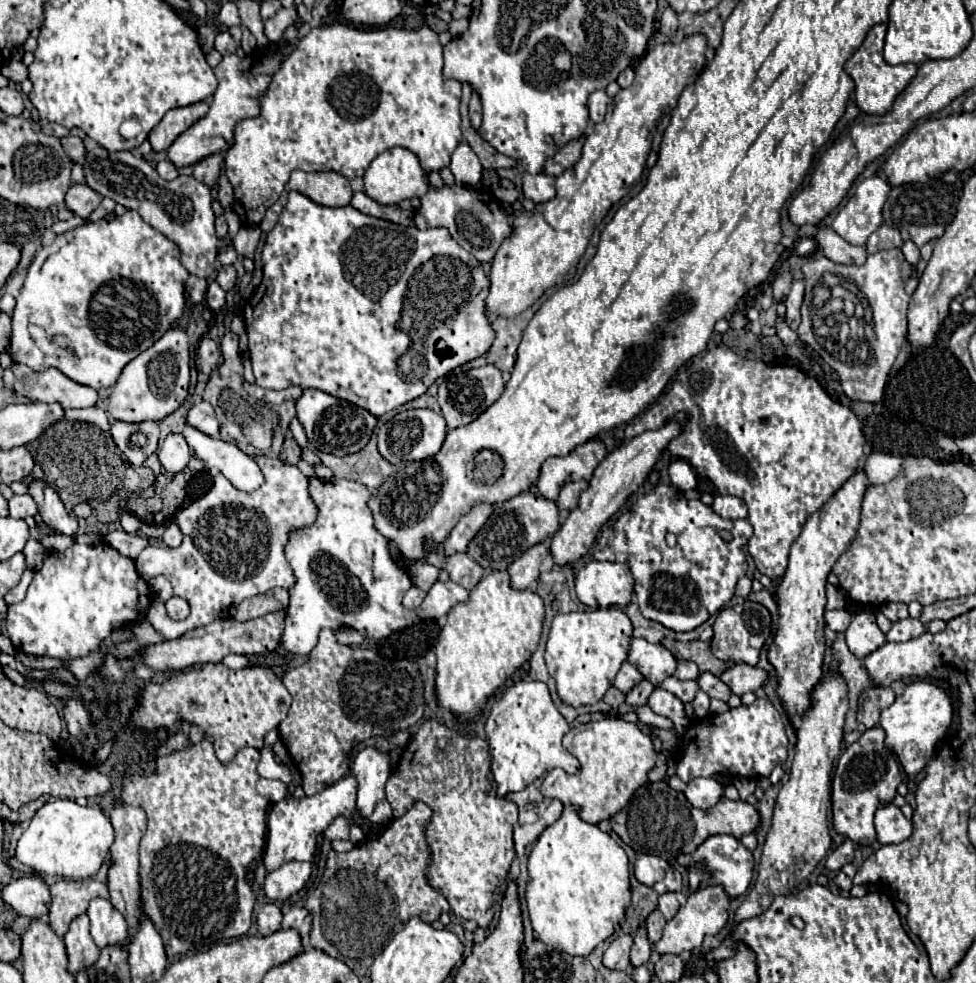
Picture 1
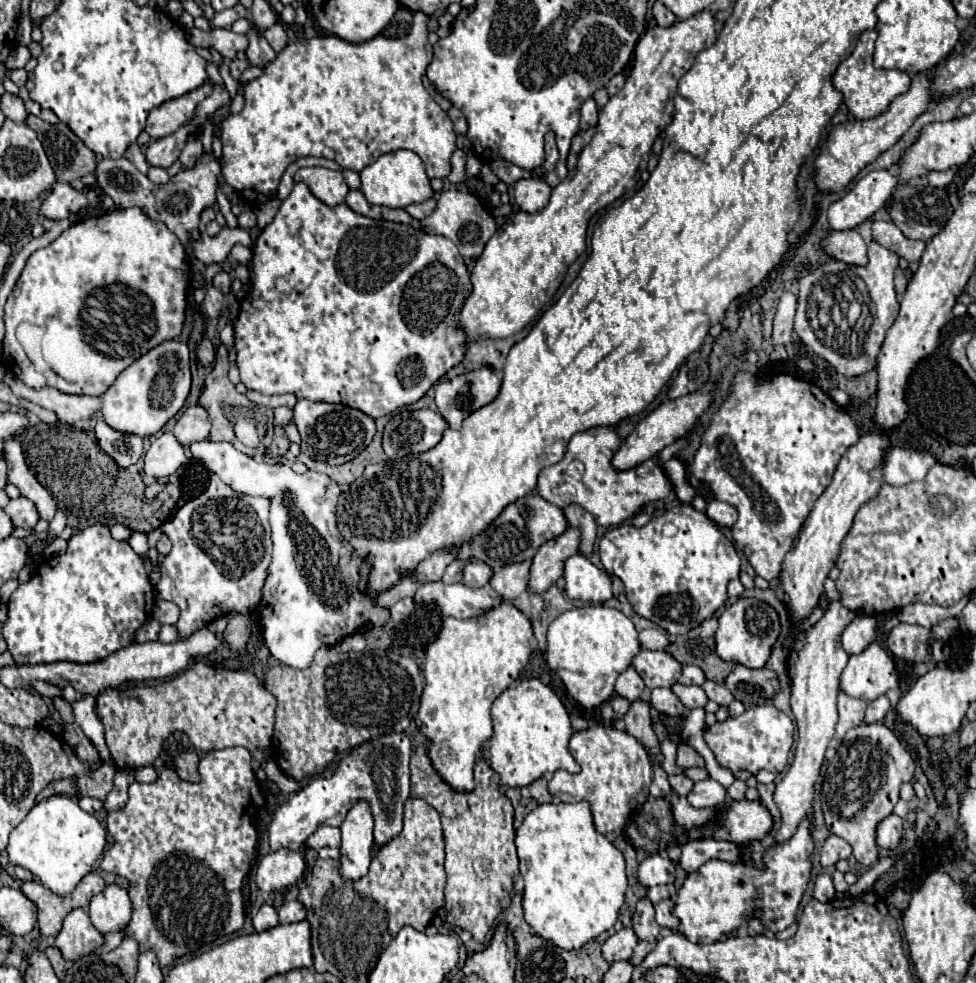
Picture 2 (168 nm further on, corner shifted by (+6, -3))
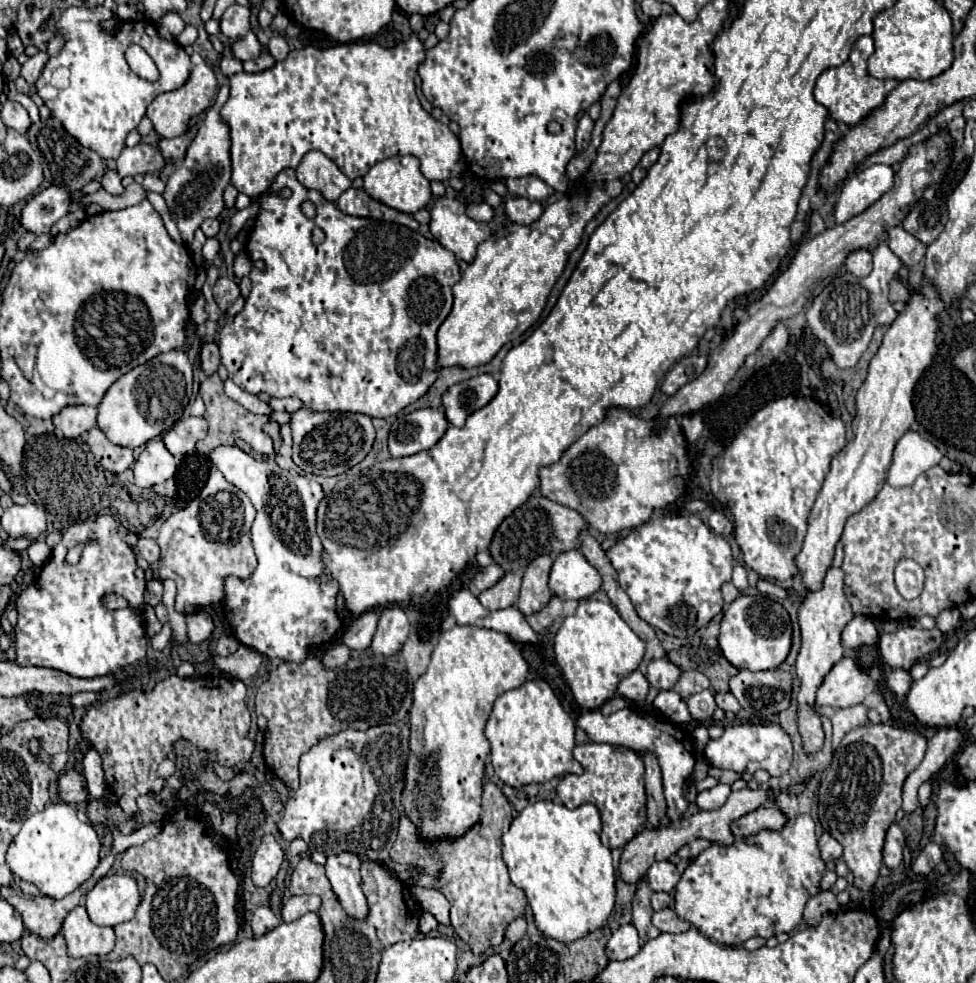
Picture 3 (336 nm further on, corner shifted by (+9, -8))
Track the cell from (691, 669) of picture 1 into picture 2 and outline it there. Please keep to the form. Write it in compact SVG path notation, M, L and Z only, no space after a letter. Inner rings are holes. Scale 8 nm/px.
M683 666L683 674L681 674L679 682L681 684L697 684L697 686L701 686L705 682L703 670L699 666Z

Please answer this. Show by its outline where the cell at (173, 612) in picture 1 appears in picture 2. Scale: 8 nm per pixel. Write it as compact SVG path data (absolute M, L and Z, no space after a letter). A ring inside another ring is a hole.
M157 600L155 610L153 610L153 618L159 624L175 624L179 620L179 608L177 608L177 604L173 604L169 600Z

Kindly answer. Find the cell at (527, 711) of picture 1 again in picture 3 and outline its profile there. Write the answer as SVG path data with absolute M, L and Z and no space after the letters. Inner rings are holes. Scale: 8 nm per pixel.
M526 681L522 687L506 691L496 699L486 723L486 739L492 747L496 775L512 787L544 783L568 773L580 775L584 769L572 755L576 747L574 731L574 719L564 711L546 681Z

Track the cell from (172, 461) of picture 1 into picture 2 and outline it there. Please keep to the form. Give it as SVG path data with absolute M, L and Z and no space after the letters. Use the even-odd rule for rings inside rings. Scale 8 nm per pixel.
M165 432L155 438L145 452L145 472L153 478L165 478L177 472L185 462L185 446L173 436L173 432Z

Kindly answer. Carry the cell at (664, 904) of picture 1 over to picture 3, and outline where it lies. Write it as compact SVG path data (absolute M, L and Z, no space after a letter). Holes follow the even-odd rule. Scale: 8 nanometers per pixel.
M666 907L658 913L654 913L652 917L652 923L660 929L660 931L666 931L666 933L682 933L682 931L688 931L692 925L688 921L682 921L674 909Z

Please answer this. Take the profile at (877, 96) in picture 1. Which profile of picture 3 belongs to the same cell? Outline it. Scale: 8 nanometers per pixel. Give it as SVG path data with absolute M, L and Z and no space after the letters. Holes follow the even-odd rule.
M860 37L856 43L854 43L854 49L850 53L850 59L840 65L840 67L832 67L832 69L826 69L818 81L816 81L816 87L814 87L814 99L824 105L830 115L840 121L840 123L846 123L848 127L852 125L858 125L874 107L880 107L884 103L884 97L898 85L896 79L876 79L868 73L866 69L866 59L874 53L874 41L872 37Z

